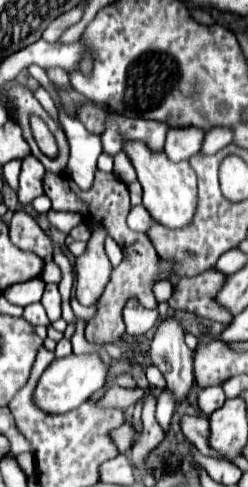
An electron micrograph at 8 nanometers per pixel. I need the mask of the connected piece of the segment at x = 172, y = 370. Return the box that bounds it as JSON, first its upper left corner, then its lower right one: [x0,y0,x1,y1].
[151,318,195,402]

